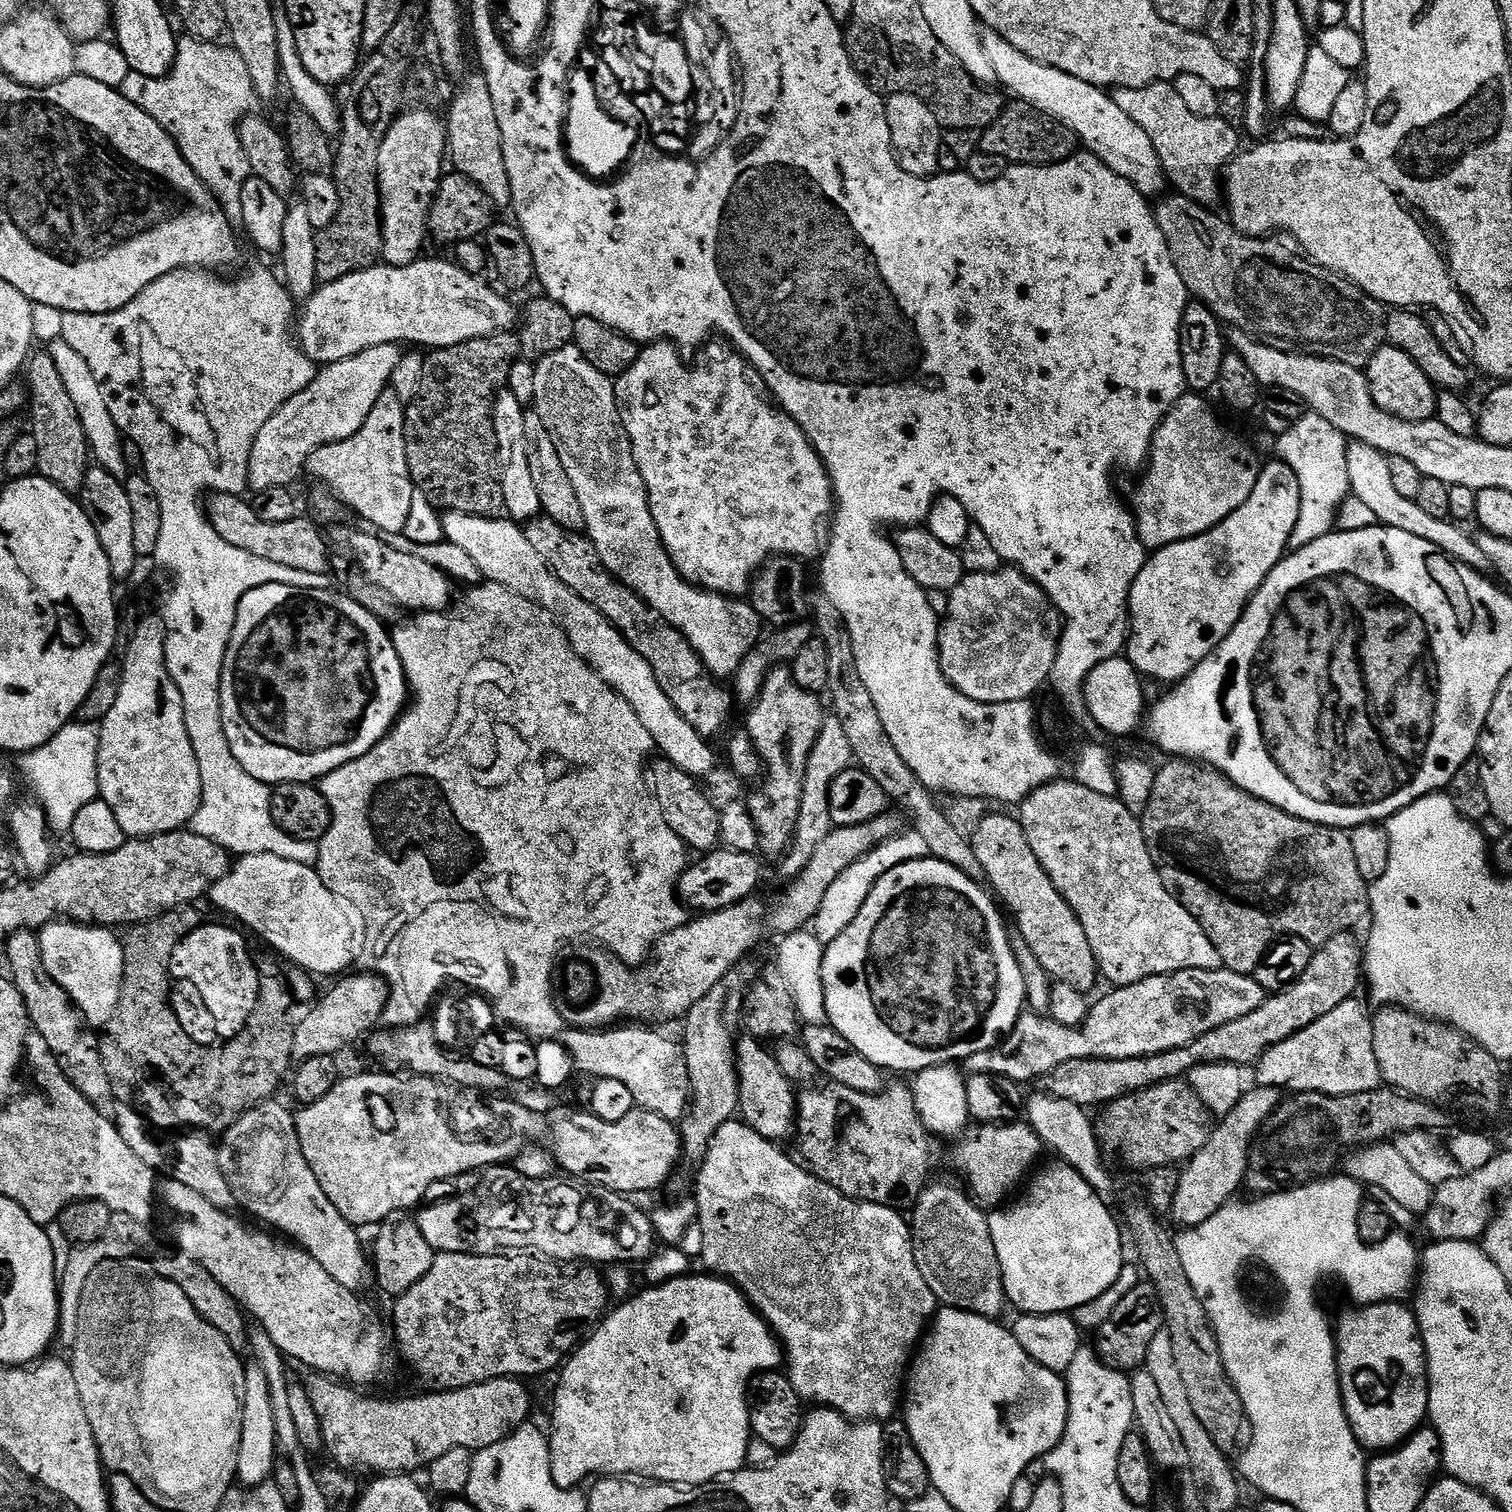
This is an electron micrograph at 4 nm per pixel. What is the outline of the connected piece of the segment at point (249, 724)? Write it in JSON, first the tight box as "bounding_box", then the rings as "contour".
{"bounding_box":[220,584,410,784],"contour":[[[267,584],[250,590],[242,598],[236,615],[236,625],[230,638],[228,653],[224,659],[224,673],[220,679],[220,709],[222,710],[222,726],[226,734],[226,742],[230,742],[230,750],[234,758],[238,758],[238,766],[246,770],[263,784],[310,784],[318,782],[326,774],[362,758],[382,738],[392,730],[392,725],[400,719],[410,700],[408,680],[404,676],[404,663],[398,658],[398,650],[394,650],[391,631],[386,627],[379,615],[348,596],[336,592],[332,588],[299,588],[298,586],[282,586]]]}

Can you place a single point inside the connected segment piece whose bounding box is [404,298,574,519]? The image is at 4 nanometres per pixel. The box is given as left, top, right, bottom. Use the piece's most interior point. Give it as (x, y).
(451, 449)

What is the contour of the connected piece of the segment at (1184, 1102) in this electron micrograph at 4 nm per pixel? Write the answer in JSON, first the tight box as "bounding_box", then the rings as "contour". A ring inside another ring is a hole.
{"bounding_box":[1098,1079,1214,1170],"contour":[[[1183,1079],[1168,1080],[1153,1088],[1134,1092],[1120,1100],[1114,1100],[1103,1109],[1104,1117],[1098,1120],[1098,1132],[1103,1143],[1116,1152],[1124,1152],[1124,1160],[1132,1168],[1149,1170],[1156,1167],[1180,1166],[1192,1159],[1212,1137],[1214,1117],[1207,1106],[1198,1098],[1191,1085]]]}

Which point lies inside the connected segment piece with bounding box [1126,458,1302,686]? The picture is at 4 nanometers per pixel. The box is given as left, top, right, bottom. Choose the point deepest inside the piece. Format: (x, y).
(1188, 598)

